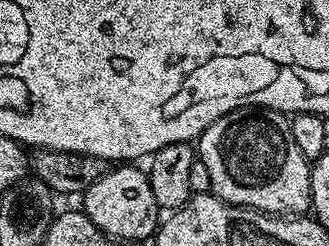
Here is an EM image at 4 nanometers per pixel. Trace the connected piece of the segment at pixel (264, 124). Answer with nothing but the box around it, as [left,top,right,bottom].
[196,107,311,217]

